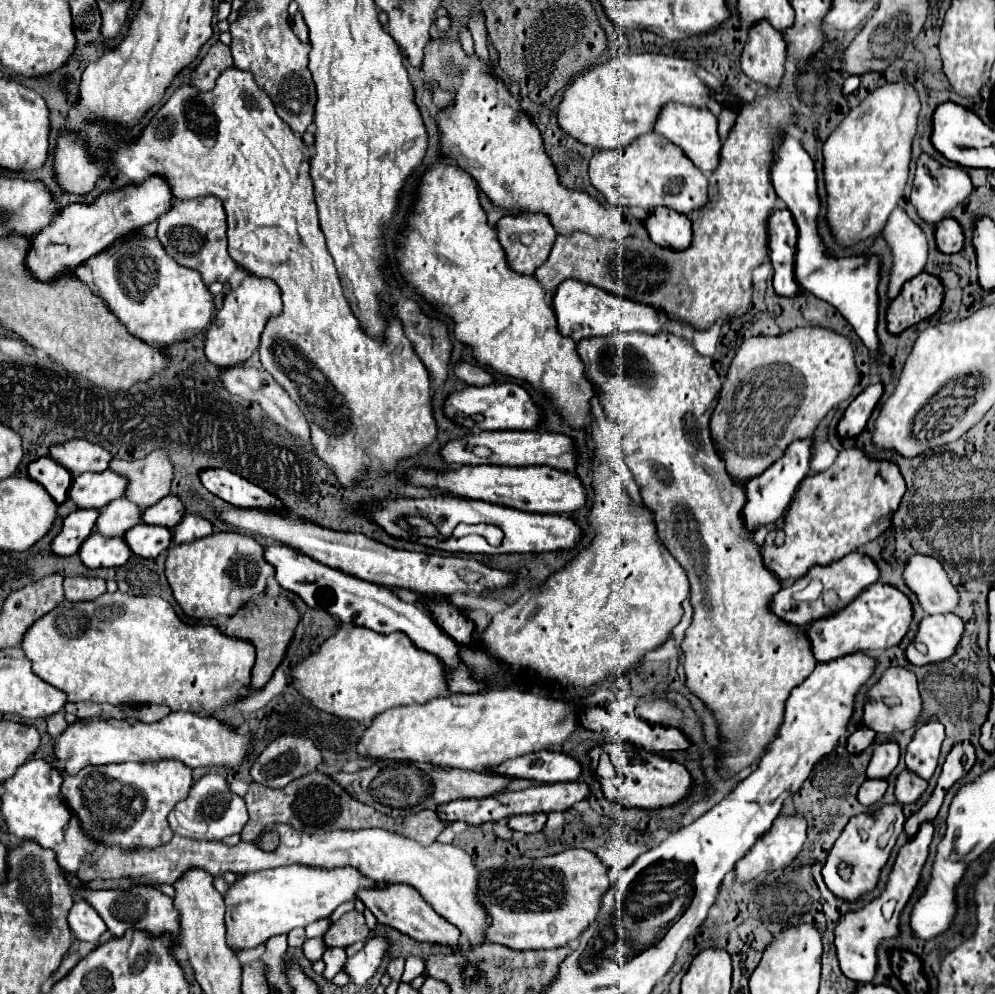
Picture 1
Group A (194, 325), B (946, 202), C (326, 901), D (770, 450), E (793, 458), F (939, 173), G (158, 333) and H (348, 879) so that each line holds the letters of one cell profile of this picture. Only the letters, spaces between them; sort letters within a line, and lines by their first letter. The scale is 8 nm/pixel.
A G
B F
C H
D
E

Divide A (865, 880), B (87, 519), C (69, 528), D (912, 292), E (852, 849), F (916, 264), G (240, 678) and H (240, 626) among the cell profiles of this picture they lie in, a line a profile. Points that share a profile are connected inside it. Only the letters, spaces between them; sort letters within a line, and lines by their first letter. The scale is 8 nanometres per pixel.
A E
B C
D
F
G
H

